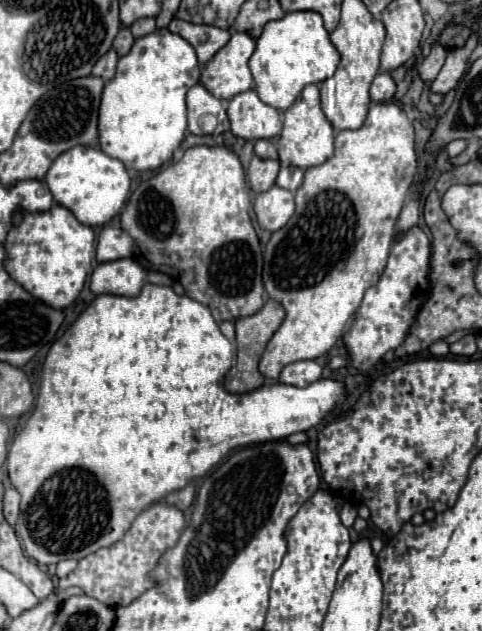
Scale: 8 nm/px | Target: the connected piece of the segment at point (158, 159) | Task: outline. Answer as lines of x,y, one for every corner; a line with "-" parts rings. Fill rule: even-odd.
169,29
135,39
133,49
119,59
115,77
105,83
99,107
99,145
127,169
149,171
165,165
181,145
187,129
185,93
199,83
201,67
195,49

